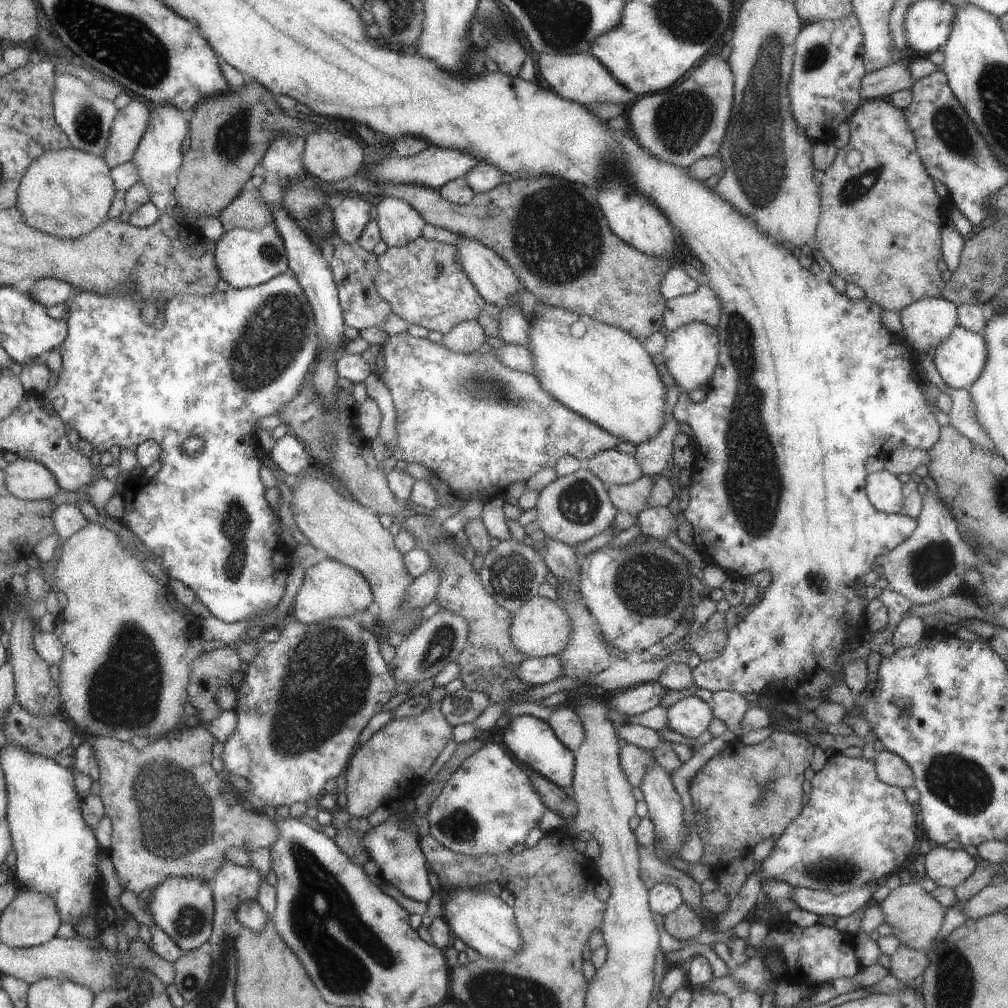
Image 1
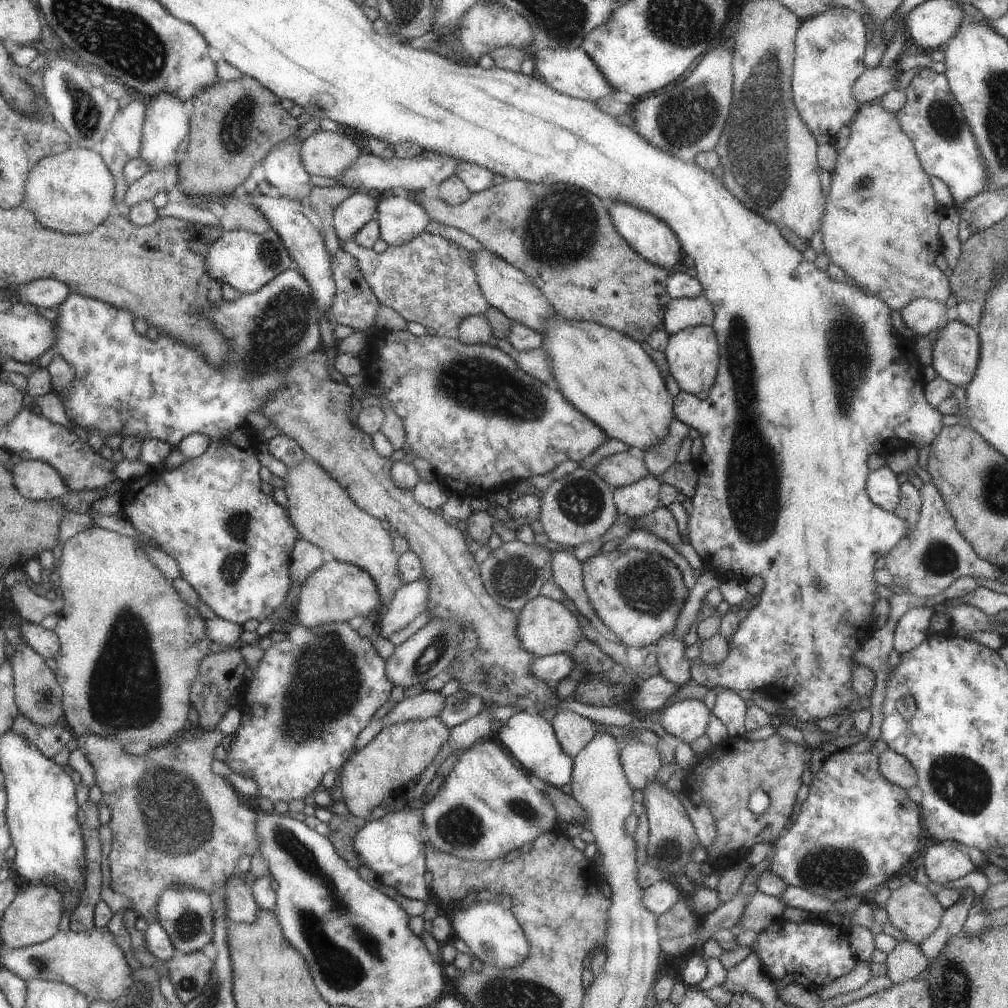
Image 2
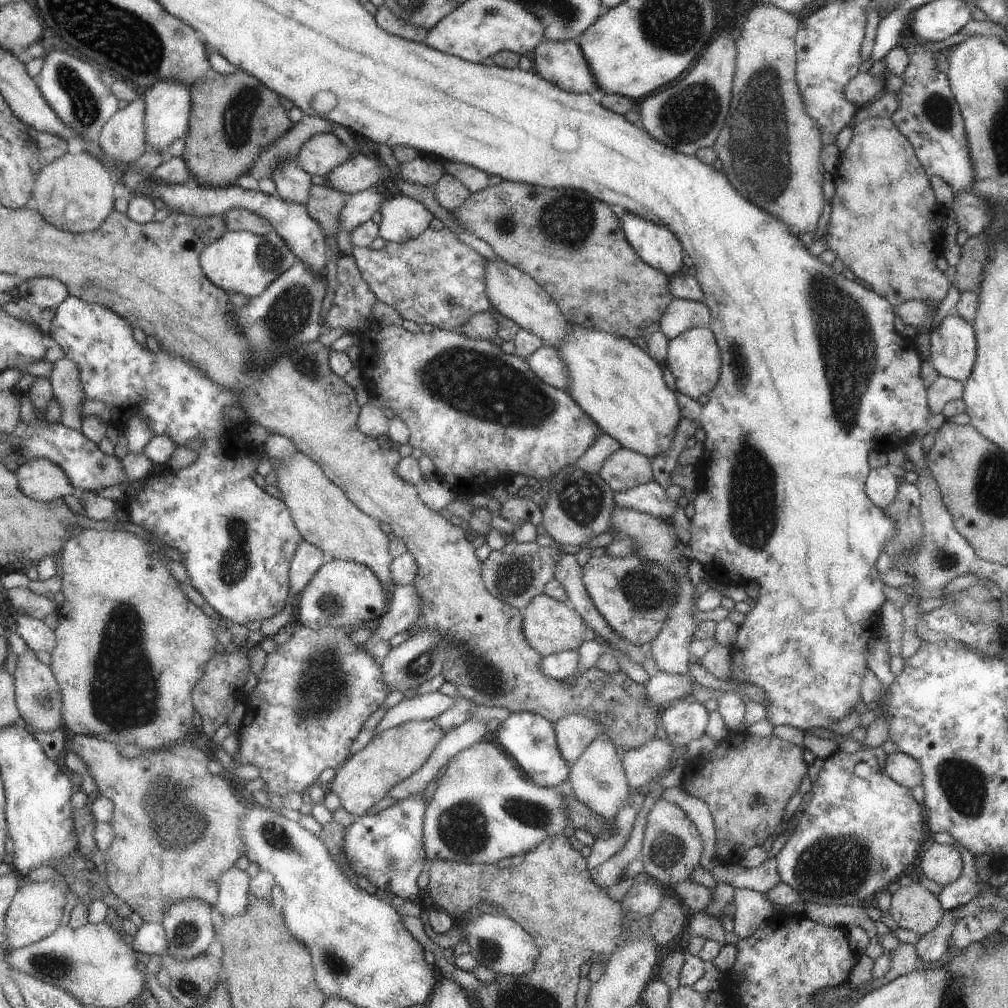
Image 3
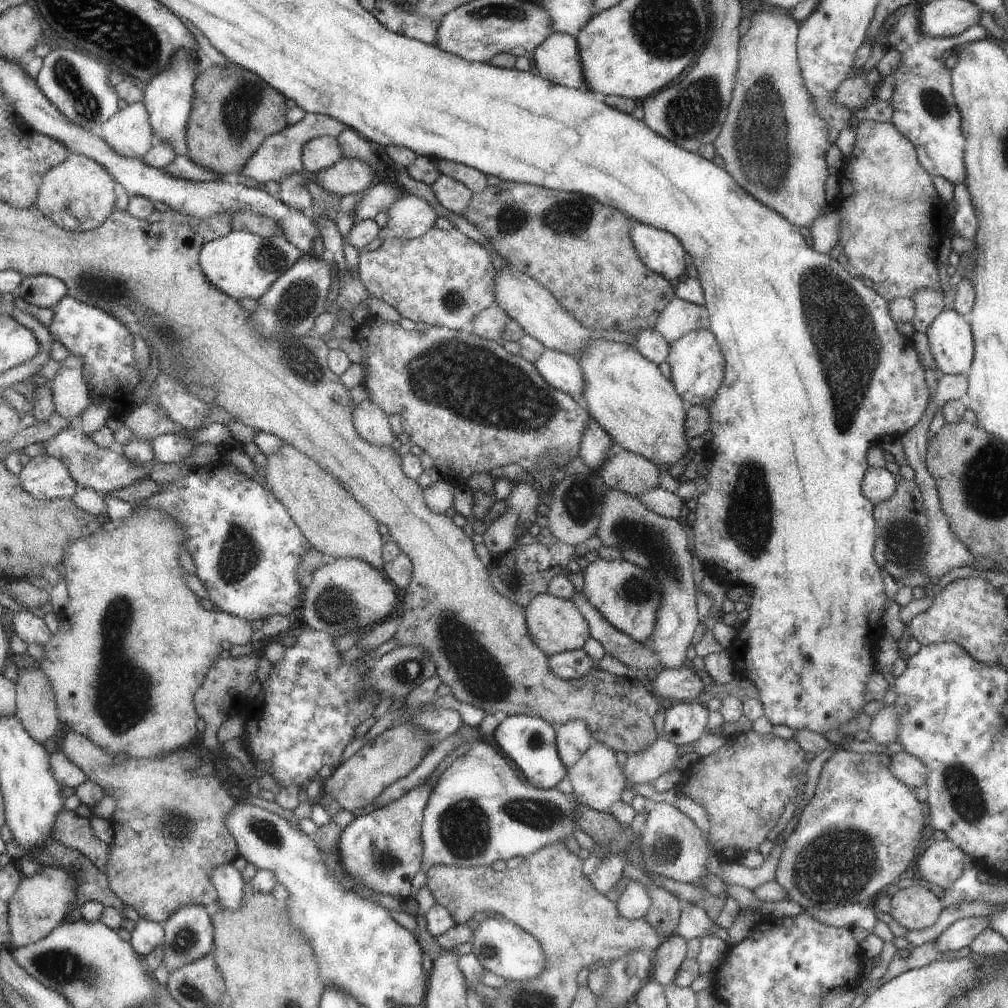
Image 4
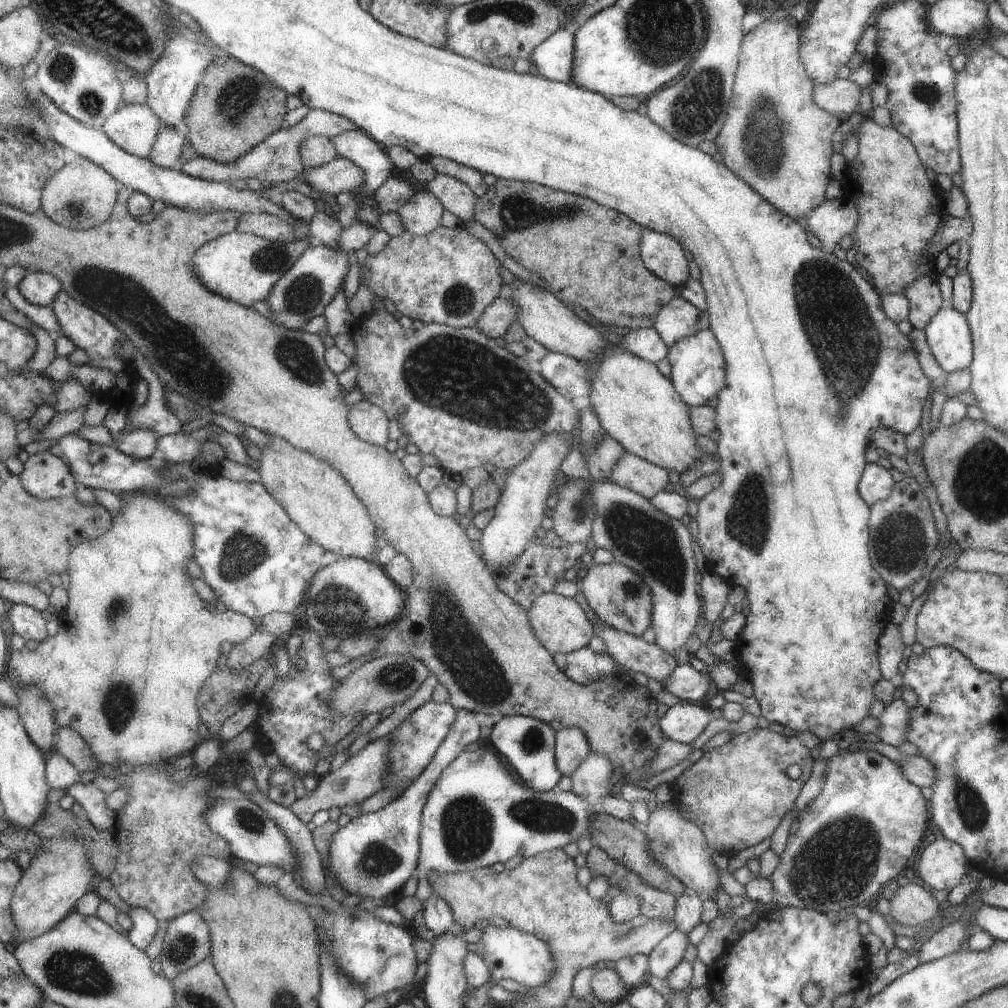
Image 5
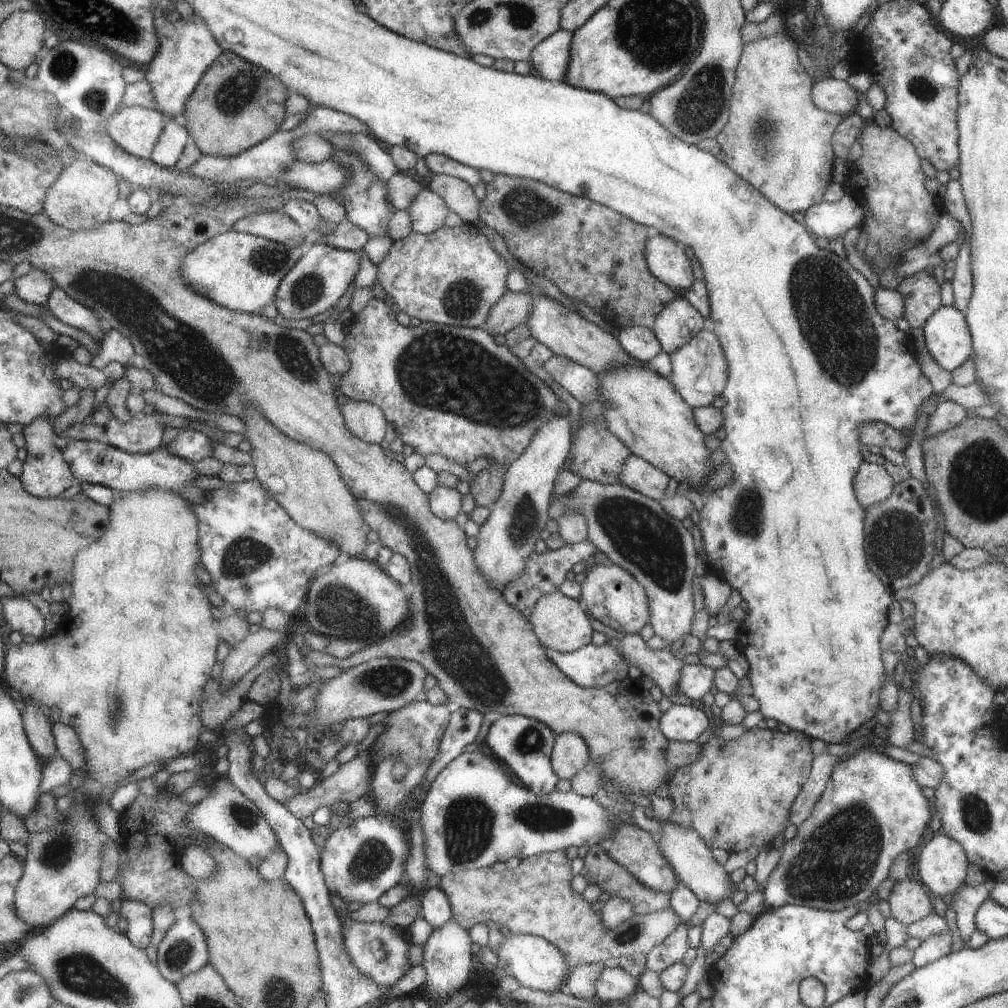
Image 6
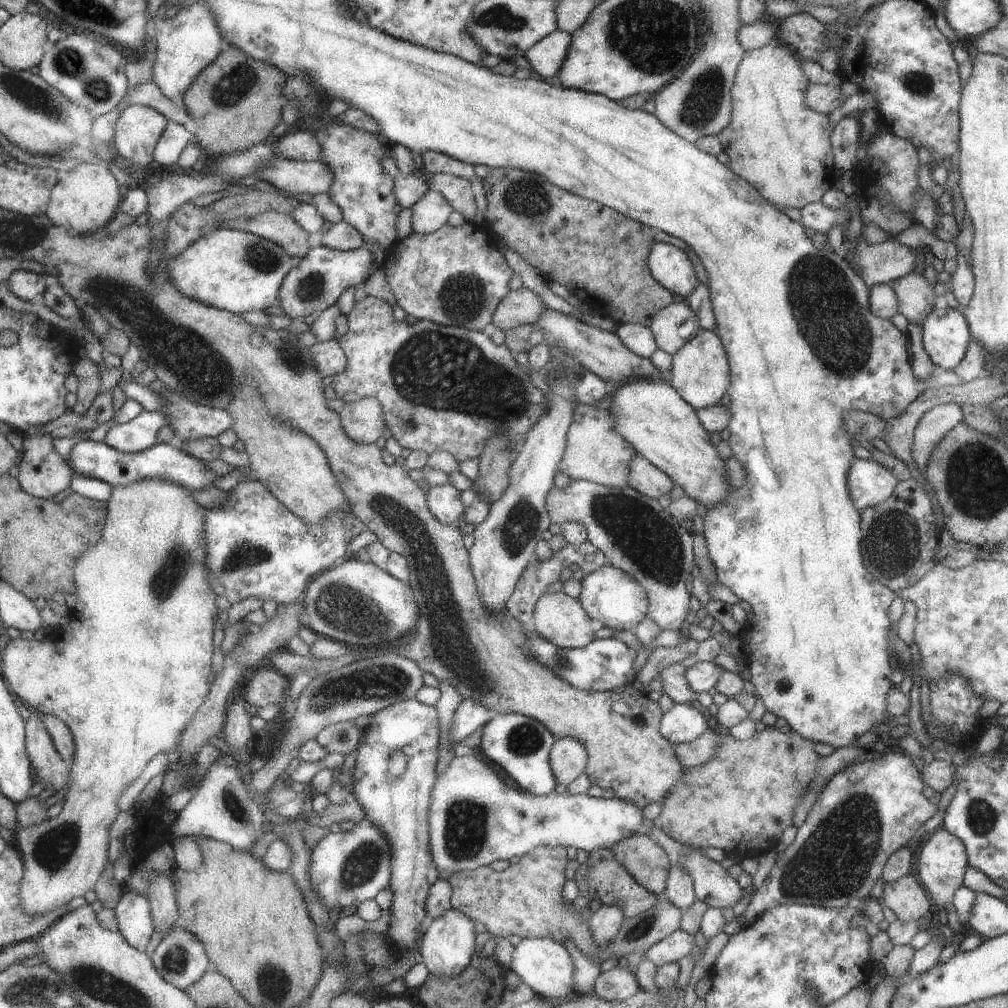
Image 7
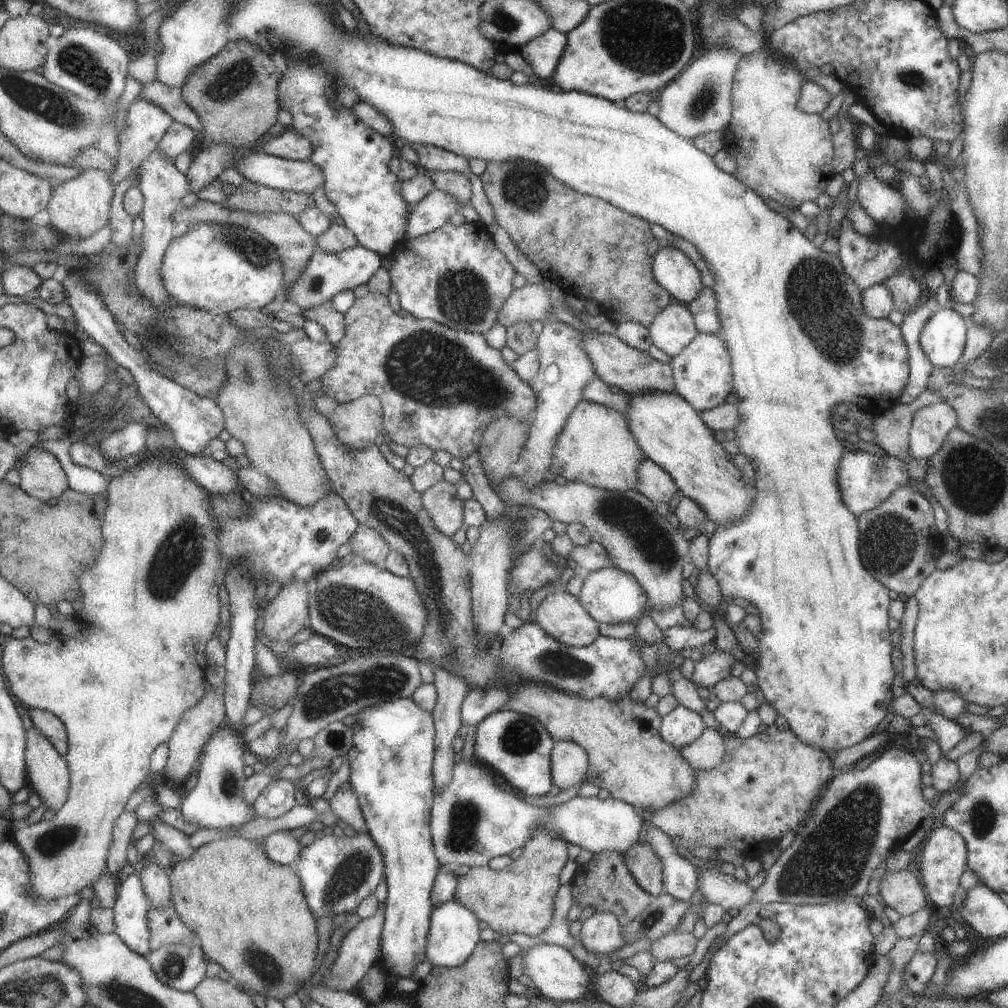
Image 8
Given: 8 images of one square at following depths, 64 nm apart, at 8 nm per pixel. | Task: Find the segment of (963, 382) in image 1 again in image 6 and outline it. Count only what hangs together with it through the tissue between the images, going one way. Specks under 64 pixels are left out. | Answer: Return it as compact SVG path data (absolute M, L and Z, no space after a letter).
M951 306L940 307L918 332L924 338L924 348L946 372L970 359L972 347L963 312Z

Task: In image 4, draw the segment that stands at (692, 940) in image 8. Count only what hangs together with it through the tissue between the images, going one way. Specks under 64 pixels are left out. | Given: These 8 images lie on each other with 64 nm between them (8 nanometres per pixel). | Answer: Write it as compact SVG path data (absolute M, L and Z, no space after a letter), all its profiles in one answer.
M673 934L661 942L653 954L652 981L665 987L674 985L675 974L687 958L686 942L679 934Z

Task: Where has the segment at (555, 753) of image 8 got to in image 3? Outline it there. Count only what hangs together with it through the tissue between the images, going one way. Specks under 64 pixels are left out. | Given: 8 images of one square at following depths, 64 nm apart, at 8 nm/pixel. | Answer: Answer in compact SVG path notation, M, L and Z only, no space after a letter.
M579 714L561 716L552 727L559 754L568 765L577 760L577 756L597 735L603 735L607 730L599 722L593 722Z

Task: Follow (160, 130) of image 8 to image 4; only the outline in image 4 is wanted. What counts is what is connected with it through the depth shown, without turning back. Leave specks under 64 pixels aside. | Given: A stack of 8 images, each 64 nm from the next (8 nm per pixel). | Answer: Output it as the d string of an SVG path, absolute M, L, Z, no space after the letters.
M143 101L128 104L102 128L101 139L120 156L143 159L155 147L149 112Z

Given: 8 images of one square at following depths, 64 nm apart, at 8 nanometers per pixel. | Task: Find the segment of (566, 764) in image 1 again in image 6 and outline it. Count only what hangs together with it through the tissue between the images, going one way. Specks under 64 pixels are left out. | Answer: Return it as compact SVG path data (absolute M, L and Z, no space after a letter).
M505 715L489 726L487 736L481 745L489 748L493 756L500 757L512 770L513 775L517 776L523 785L528 786L530 792L535 795L545 795L555 789L559 780L550 764L550 753L555 736L545 724L530 717Z

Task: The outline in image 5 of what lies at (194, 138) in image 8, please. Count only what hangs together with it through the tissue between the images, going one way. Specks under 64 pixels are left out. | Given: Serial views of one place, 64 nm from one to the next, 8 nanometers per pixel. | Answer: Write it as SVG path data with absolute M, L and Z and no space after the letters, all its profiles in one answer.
M184 129L163 131L148 157L149 160L160 168L174 169L181 158L181 148L186 139L187 134Z

